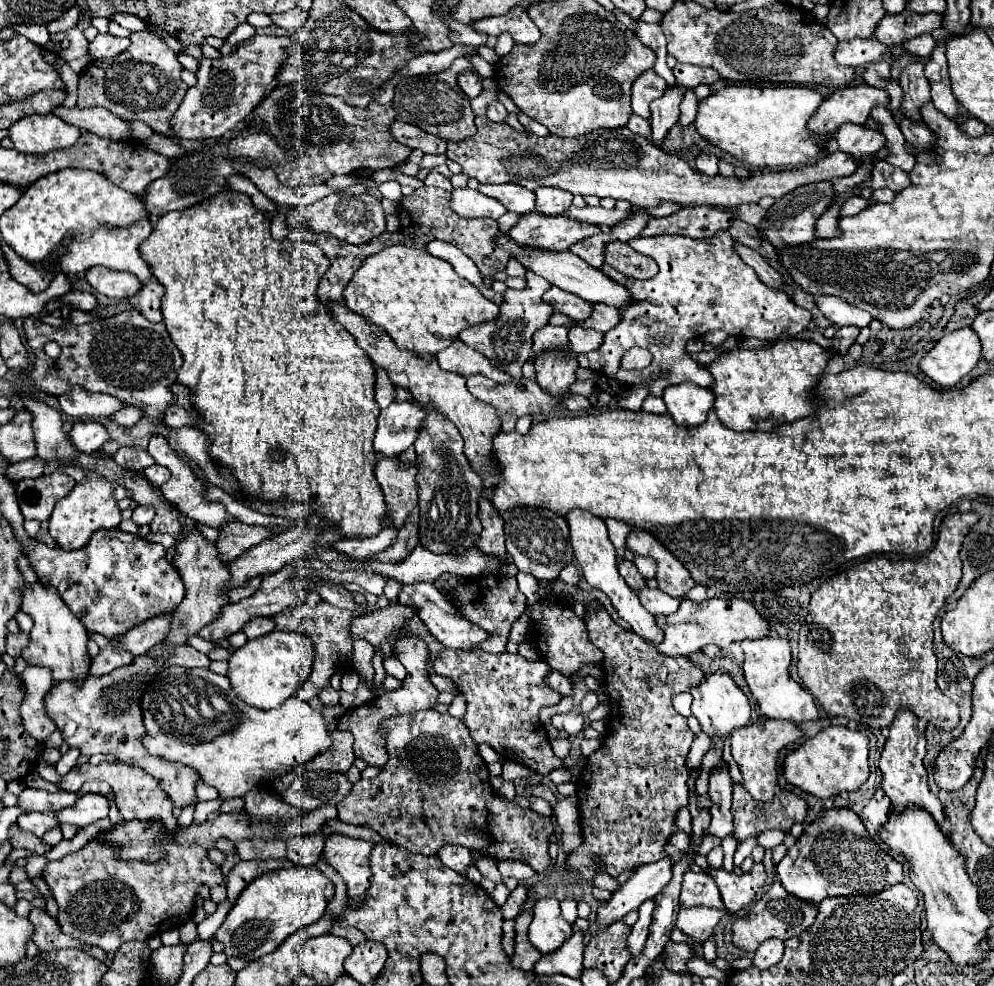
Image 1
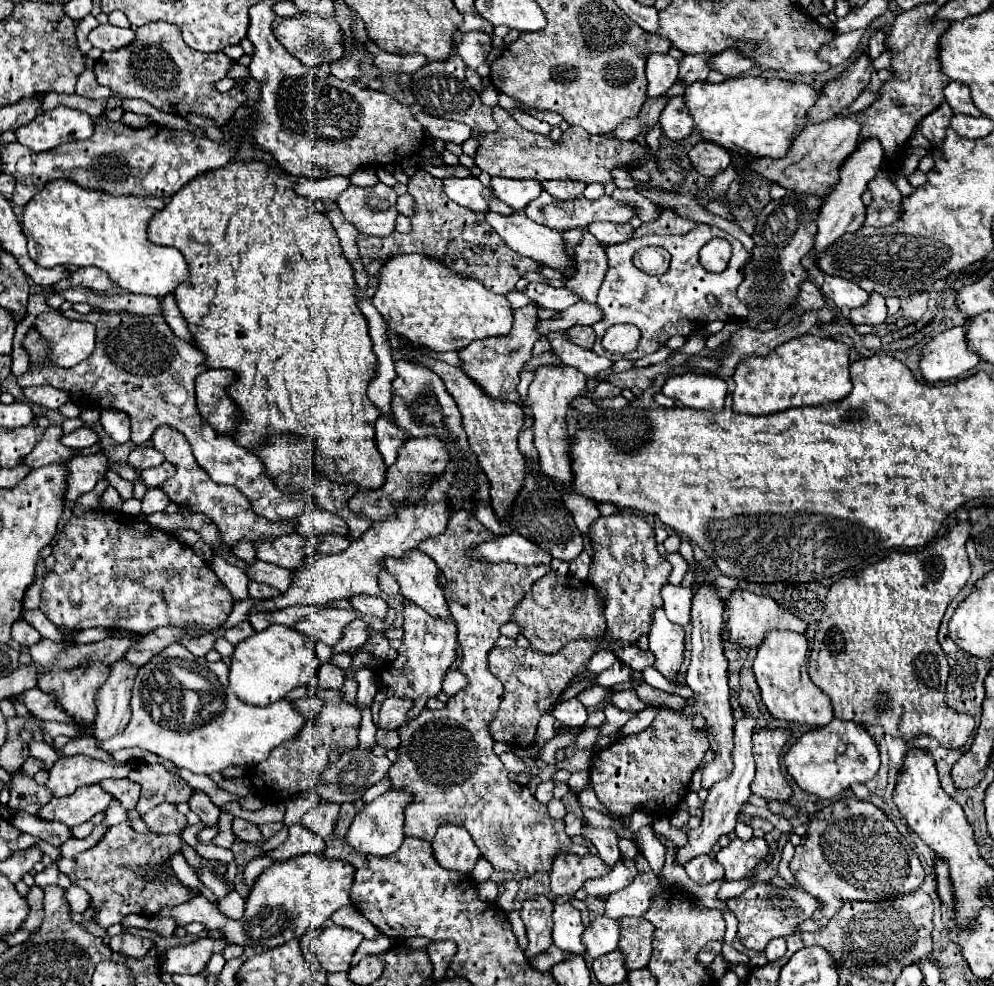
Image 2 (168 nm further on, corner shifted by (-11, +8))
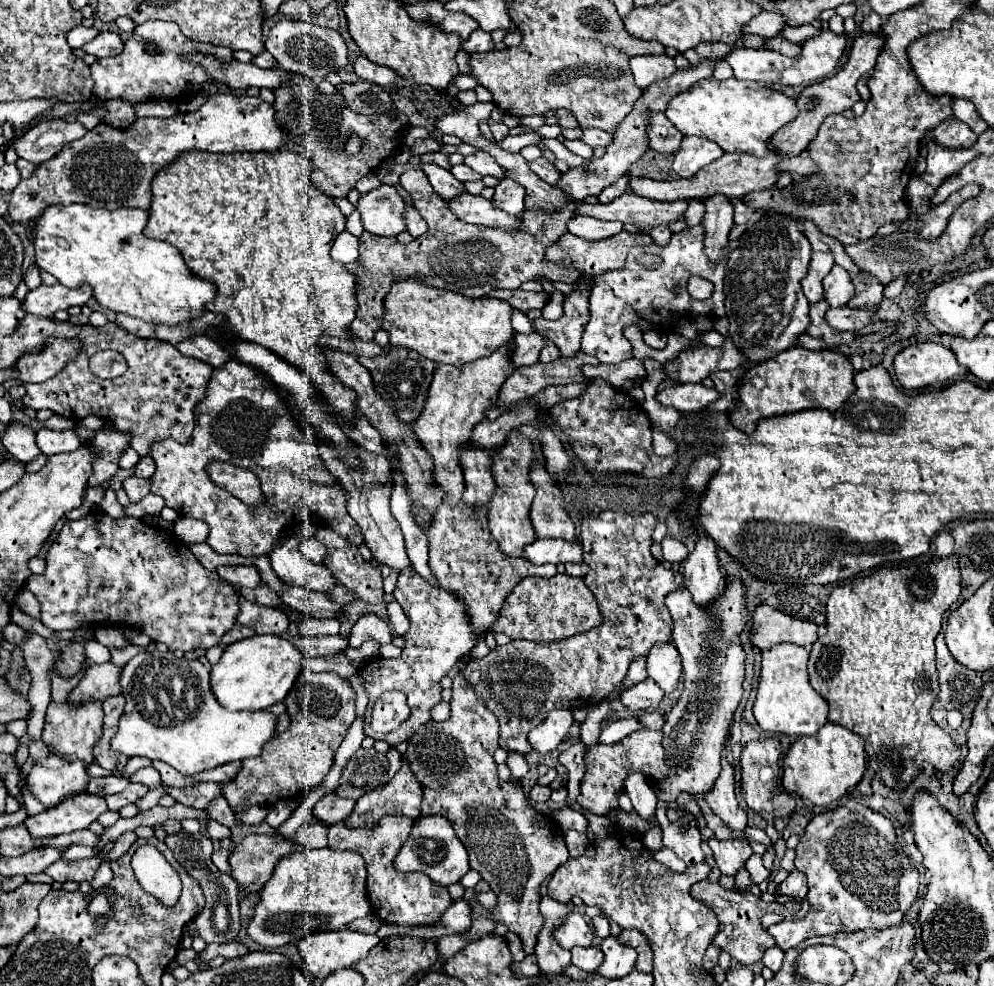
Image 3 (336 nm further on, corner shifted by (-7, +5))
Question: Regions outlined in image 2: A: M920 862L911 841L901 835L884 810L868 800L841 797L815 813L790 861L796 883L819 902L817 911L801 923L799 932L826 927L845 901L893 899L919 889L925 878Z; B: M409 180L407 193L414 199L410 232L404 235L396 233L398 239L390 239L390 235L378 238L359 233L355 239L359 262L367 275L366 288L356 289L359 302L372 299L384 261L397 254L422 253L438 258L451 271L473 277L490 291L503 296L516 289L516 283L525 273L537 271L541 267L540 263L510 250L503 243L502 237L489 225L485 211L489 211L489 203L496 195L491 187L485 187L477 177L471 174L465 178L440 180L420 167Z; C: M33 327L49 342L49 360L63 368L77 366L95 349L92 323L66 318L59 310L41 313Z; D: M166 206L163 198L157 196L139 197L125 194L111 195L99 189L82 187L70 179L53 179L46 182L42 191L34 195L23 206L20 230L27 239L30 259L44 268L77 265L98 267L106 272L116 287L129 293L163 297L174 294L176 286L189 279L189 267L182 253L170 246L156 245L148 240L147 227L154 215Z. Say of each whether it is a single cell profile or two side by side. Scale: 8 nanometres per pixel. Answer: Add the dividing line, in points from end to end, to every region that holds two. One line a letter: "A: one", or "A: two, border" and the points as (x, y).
A: one
B: two, border (443, 180), (443, 190), (449, 198), (471, 210), (484, 212)
C: one
D: one

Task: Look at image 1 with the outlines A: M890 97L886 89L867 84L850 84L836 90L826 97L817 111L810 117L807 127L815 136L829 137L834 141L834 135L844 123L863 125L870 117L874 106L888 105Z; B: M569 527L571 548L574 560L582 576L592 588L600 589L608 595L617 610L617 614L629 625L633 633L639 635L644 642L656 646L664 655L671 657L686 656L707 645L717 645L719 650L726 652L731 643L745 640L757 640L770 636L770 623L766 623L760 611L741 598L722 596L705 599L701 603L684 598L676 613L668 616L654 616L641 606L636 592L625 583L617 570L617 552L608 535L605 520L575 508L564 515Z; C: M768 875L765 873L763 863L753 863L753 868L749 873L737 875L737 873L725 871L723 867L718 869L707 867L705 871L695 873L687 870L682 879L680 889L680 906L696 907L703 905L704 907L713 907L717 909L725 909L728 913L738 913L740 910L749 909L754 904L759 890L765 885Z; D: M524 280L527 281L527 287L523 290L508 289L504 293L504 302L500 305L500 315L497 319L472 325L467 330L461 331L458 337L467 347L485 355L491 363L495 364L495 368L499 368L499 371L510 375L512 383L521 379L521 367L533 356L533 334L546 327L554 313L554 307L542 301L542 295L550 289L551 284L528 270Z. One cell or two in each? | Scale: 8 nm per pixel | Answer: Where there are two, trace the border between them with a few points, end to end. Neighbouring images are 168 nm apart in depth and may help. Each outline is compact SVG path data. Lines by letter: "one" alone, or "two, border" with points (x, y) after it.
A: one
B: two, border (656, 616), (656, 624), (663, 631), (663, 639), (658, 646)
C: two, border (703, 872), (714, 881), (725, 908)
D: one

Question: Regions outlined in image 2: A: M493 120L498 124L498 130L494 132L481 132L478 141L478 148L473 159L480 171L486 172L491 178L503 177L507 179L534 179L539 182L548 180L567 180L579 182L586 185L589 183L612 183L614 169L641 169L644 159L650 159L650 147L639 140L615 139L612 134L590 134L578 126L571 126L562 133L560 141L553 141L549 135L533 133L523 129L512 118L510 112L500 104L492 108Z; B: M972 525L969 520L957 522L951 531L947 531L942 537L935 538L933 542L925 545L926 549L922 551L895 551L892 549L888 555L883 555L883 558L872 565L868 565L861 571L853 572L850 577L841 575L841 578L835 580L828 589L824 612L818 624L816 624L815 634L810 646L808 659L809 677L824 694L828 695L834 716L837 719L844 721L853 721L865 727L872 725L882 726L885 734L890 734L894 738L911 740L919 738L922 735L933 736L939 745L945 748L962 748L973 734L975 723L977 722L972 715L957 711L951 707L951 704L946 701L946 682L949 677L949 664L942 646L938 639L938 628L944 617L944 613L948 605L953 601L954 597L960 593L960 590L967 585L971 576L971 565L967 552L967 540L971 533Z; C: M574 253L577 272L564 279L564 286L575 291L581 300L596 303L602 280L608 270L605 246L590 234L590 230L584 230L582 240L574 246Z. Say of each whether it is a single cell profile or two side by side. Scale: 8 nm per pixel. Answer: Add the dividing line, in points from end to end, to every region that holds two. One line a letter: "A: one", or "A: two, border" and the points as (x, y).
A: one
B: one
C: one

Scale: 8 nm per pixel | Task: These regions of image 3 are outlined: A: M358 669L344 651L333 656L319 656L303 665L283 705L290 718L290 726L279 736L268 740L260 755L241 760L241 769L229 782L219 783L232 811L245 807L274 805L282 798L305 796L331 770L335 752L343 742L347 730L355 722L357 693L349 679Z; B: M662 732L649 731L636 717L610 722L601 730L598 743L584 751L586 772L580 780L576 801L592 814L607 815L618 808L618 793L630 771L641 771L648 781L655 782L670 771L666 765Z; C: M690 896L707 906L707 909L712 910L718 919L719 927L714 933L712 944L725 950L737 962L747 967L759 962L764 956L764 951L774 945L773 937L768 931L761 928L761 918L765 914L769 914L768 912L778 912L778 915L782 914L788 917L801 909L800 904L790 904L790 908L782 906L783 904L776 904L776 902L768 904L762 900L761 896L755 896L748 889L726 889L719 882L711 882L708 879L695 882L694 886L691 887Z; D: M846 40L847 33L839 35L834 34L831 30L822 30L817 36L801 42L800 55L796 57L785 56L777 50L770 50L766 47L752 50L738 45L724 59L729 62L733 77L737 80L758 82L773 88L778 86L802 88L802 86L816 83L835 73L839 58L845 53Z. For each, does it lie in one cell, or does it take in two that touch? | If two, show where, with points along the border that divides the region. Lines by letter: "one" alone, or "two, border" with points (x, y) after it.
A: two, border (306, 663), (317, 672), (333, 671), (348, 679)
B: two, border (644, 729), (631, 732), (615, 742), (603, 743), (598, 741)
C: one
D: one

